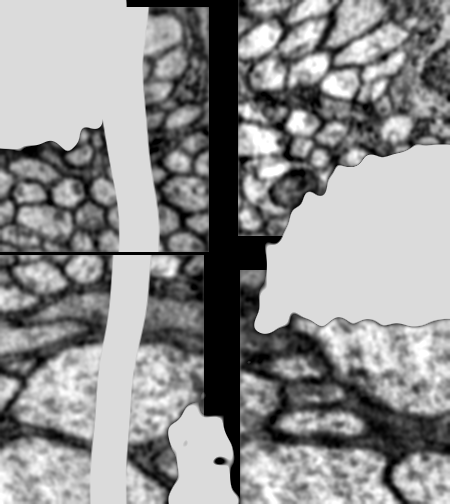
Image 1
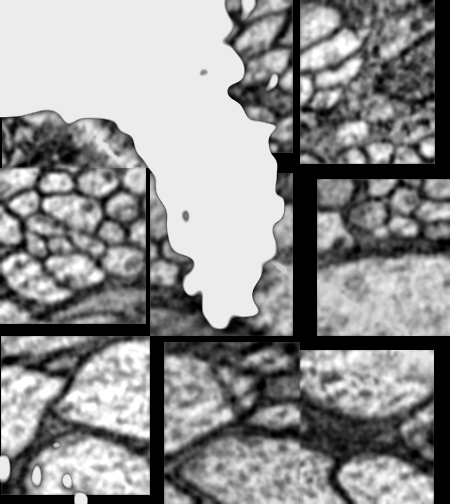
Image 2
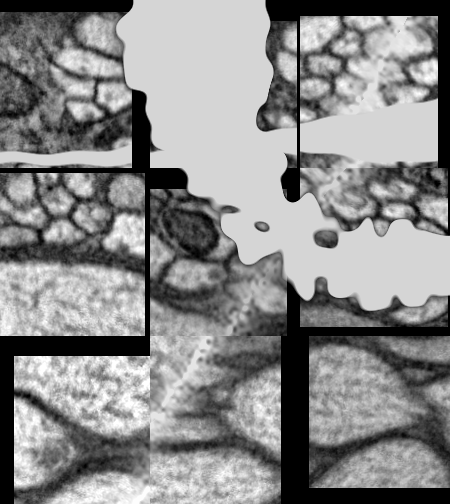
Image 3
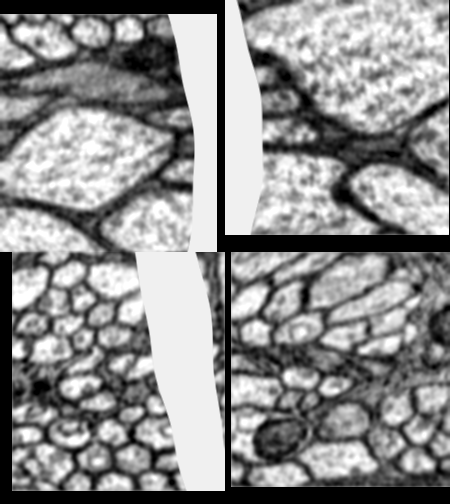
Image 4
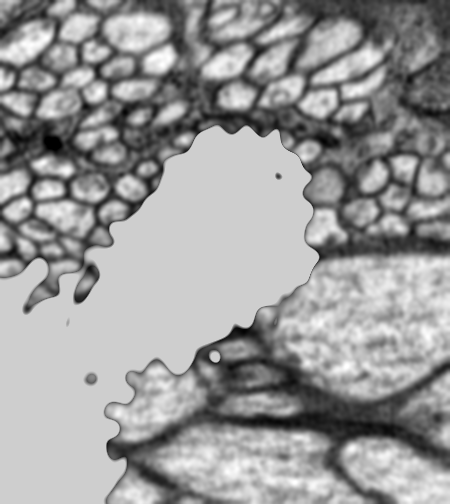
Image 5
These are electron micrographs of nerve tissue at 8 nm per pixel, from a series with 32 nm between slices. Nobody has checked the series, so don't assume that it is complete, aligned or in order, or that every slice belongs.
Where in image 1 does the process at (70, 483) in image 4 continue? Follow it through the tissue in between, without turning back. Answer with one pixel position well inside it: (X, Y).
(83, 243)

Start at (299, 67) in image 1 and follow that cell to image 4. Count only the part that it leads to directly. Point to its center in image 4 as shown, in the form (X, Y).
(296, 332)

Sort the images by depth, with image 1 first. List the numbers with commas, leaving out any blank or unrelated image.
1, 2, 5, 3, 4

